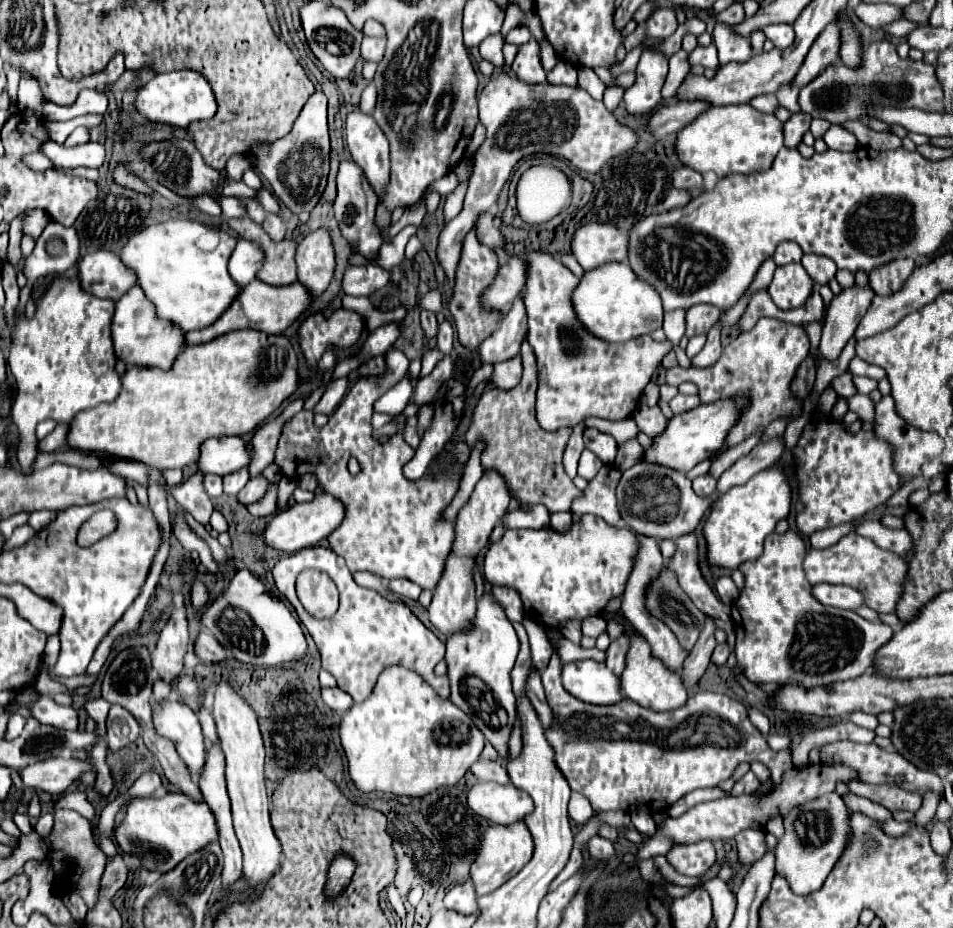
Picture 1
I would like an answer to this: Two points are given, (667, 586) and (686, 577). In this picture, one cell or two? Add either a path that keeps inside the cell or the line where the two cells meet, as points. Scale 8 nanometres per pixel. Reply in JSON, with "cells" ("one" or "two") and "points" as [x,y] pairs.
{"cells":"two","points":[[665,567],[674,573],[674,578],[676,578],[680,588],[689,596],[689,599],[697,606],[697,609],[700,609],[707,617]]}

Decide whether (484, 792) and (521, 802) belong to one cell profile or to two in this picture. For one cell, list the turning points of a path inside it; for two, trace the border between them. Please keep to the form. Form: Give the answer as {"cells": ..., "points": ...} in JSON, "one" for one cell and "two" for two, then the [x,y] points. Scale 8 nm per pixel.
{"cells":"one","points":[[503,797]]}

